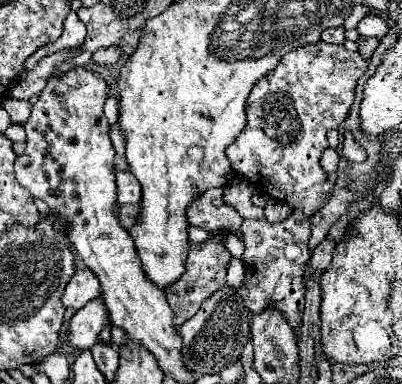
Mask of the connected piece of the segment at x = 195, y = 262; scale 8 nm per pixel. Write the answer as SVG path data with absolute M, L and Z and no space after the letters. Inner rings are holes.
M210 237L204 243L192 243L190 245L190 255L186 259L186 273L174 285L170 285L166 289L166 297L168 297L172 311L174 311L174 327L180 327L186 319L196 315L202 301L226 285L228 261L230 261L230 253L216 237Z

